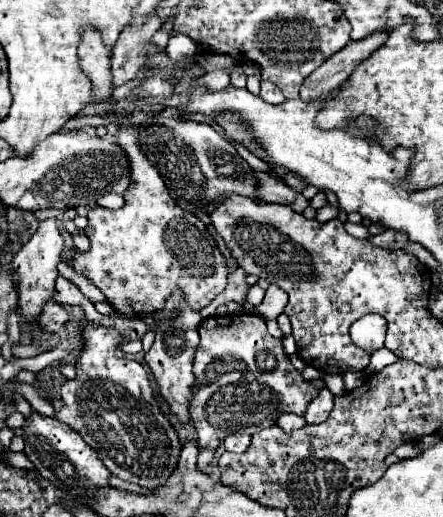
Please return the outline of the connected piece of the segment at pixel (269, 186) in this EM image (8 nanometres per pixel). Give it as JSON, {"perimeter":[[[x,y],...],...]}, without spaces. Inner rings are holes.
{"perimeter":[[[257,172],[259,176],[259,190],[257,196],[261,200],[265,200],[267,204],[281,204],[281,206],[289,206],[295,212],[303,212],[309,206],[309,200],[301,194],[301,192],[293,192],[293,188],[285,186],[283,182],[275,180],[273,176],[265,174],[265,172]]]}

